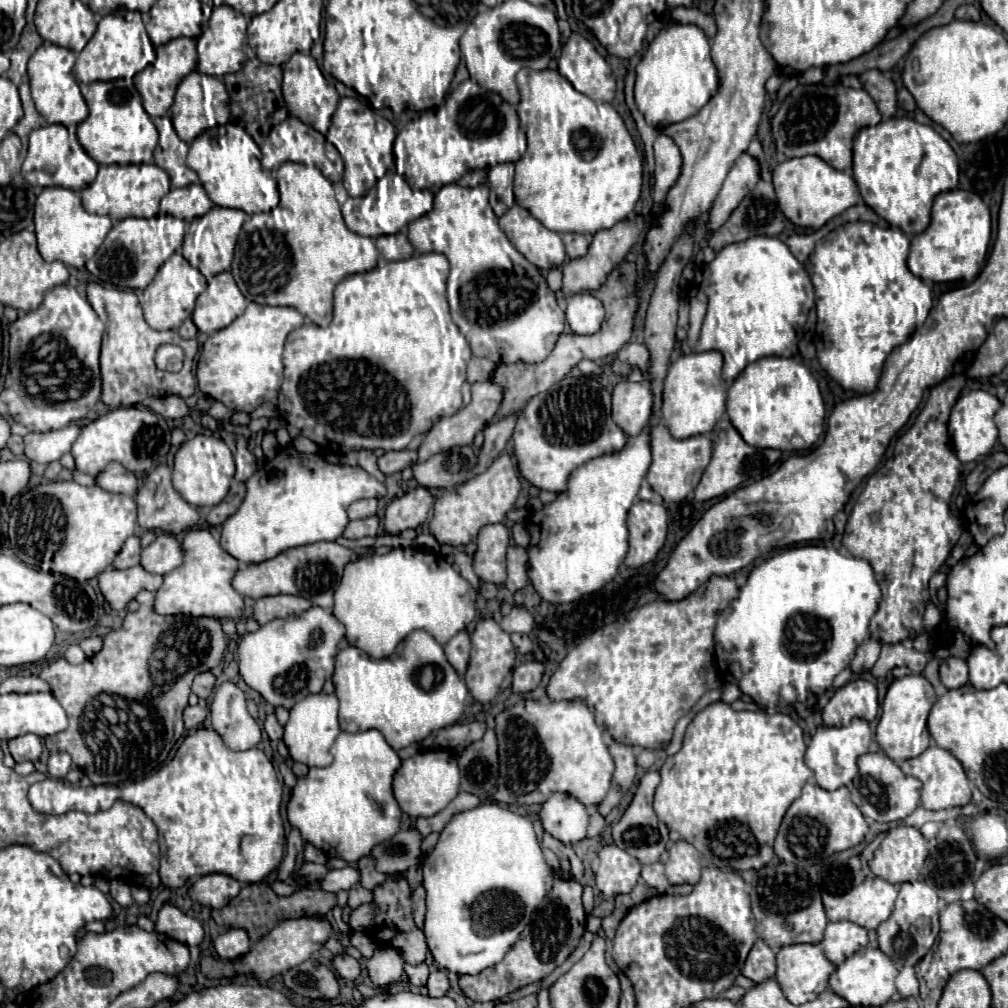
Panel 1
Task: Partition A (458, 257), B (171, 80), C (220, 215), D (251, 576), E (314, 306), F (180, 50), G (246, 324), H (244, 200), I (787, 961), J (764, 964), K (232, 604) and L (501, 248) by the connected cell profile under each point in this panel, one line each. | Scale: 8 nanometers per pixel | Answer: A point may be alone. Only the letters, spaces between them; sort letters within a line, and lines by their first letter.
A L
B F
C
D
E
G
H
I
J
K

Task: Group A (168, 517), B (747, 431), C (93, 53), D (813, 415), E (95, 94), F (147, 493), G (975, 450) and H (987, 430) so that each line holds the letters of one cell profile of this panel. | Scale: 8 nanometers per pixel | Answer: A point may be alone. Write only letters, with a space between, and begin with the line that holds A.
A F
B D
C
E
G H

